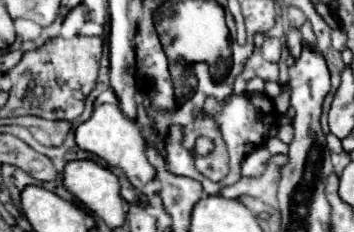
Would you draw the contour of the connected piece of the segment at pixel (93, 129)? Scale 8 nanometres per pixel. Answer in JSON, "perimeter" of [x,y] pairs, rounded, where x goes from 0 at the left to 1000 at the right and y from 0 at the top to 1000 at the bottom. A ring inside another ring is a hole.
{"perimeter":[[[311,444],[277,453],[266,470],[260,504],[215,556],[215,616],[226,642],[277,668],[288,694],[299,694],[299,711],[339,720],[356,746],[356,763],[367,772],[367,789],[384,806],[384,823],[395,823],[395,832],[401,832],[407,797],[441,763],[435,720],[412,685],[412,659],[407,659],[412,625],[407,625],[407,591],[401,591],[395,556],[328,453],[311,453]]]}

